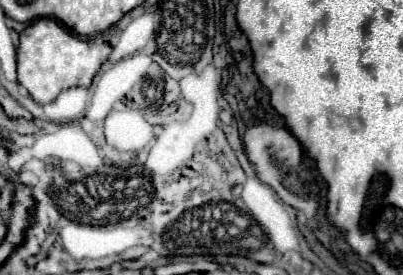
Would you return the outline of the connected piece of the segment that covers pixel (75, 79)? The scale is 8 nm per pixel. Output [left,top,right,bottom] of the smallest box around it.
[17,19,111,105]

